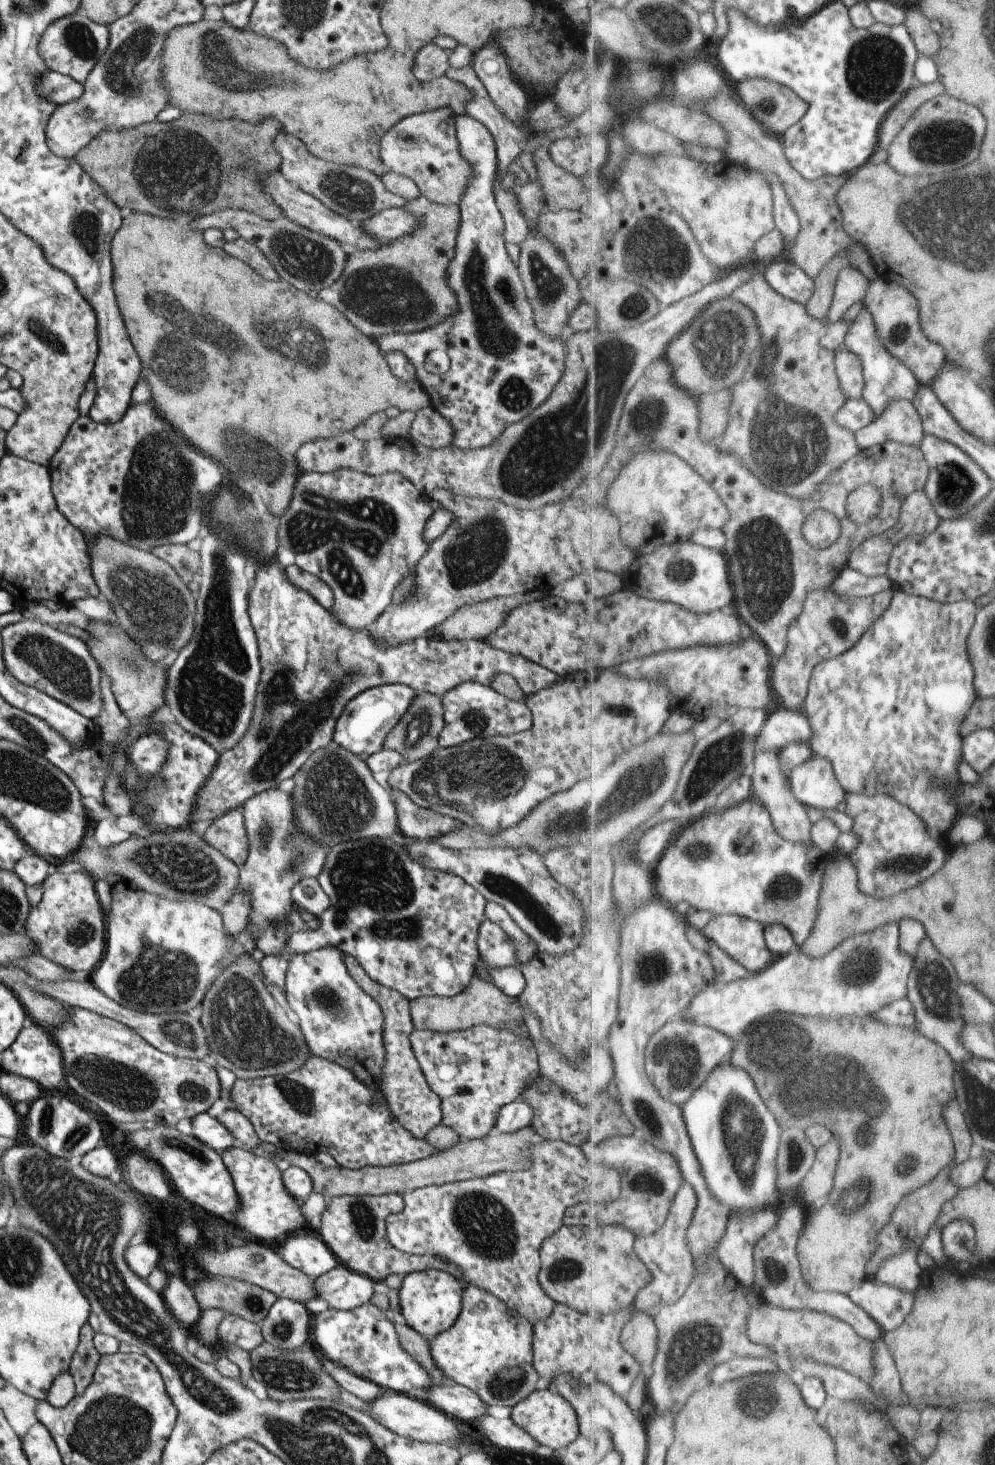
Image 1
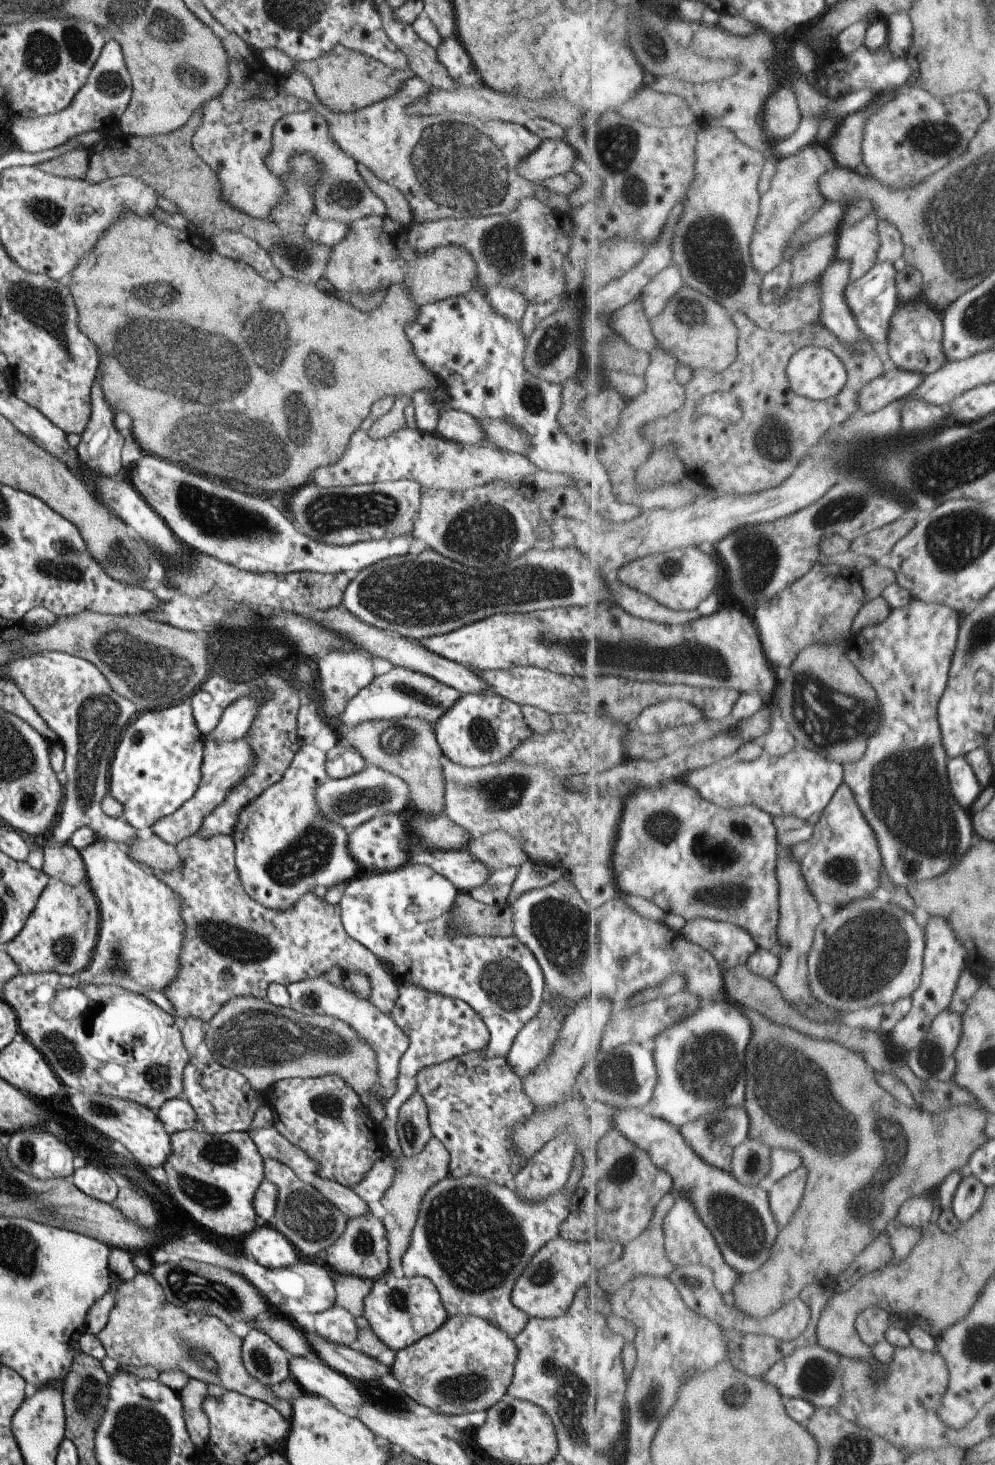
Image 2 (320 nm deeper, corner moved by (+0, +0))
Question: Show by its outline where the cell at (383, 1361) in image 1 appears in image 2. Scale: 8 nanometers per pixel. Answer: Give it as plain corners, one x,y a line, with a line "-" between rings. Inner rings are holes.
331,1306
313,1315
313,1330
325,1340
353,1347
357,1326
354,1316
341,1307

